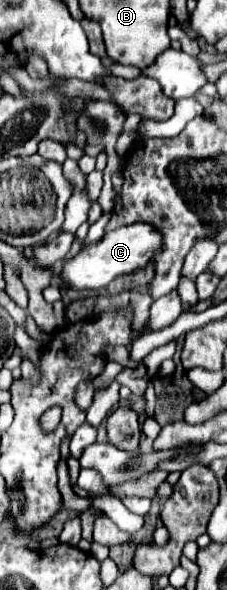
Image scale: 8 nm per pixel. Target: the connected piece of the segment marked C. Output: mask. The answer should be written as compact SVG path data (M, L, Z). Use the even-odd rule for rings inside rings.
M136 222L132 226L124 226L114 232L108 232L94 246L82 248L76 258L64 262L60 276L68 288L100 290L118 276L126 276L140 268L146 268L150 262L154 262L154 258L160 250L162 250L162 242L160 242L160 234L156 234L156 228L148 226L146 222Z

